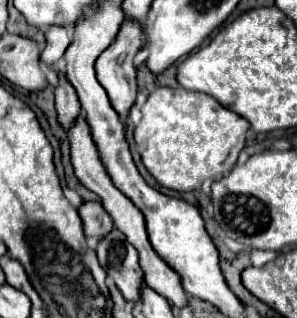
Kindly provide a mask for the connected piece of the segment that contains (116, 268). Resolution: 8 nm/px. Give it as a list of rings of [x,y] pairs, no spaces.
[[[112,228],[112,232],[98,240],[96,254],[100,266],[114,278],[124,298],[140,302],[140,282],[144,280],[144,272],[140,270],[136,248],[124,238],[124,234],[118,228]]]

